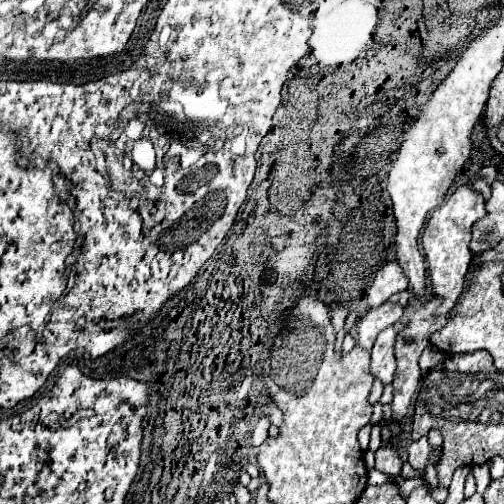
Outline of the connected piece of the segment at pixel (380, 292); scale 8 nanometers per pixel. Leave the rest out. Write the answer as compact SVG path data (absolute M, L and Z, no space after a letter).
M390 261L376 273L376 279L366 291L364 301L388 301L392 295L404 291L406 287L408 287L408 277L404 275L404 271L396 261Z

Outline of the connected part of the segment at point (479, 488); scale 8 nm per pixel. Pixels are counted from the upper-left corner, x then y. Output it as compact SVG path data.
M474 465L471 472L476 481L476 492L482 495L492 480L488 465Z

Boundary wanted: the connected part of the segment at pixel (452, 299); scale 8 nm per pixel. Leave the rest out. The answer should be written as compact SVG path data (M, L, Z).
M466 181L436 209L440 213L440 217L438 217L440 225L432 227L432 215L428 219L428 225L422 233L422 249L424 249L424 255L426 255L426 263L428 263L428 277L430 277L432 293L444 297L436 315L448 313L454 307L454 303L456 303L456 299L462 291L464 275L466 275L470 261L472 261L472 251L470 251L472 225L486 215L484 205L486 205L486 201L484 201L482 193L474 191L472 183Z

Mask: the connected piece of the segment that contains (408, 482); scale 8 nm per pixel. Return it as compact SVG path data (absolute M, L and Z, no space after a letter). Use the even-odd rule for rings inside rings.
M400 476L397 477L397 483L400 485L400 494L407 499L410 495L410 492L413 489L420 487L420 486L431 486L427 481L420 479L419 477L414 477L413 479L404 479Z

